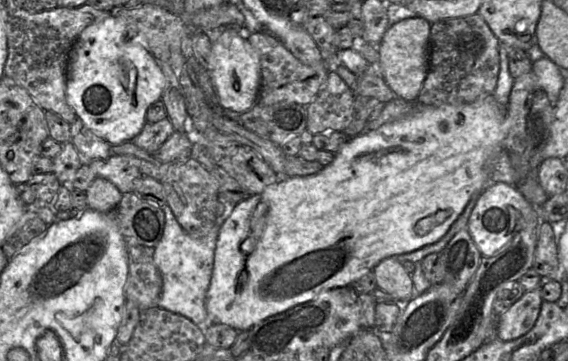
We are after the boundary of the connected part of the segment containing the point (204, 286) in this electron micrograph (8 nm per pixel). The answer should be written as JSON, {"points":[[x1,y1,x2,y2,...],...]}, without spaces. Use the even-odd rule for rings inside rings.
{"points":[[230,201,222,204,225,206,223,214,217,218,210,232,202,237,189,235,178,223,171,207,163,205,162,209,165,213,164,231,160,242,153,248,152,254,153,261,163,280,157,307,184,316,203,330,211,324,206,310,206,295,212,277,219,229,236,205,231,204]]}

